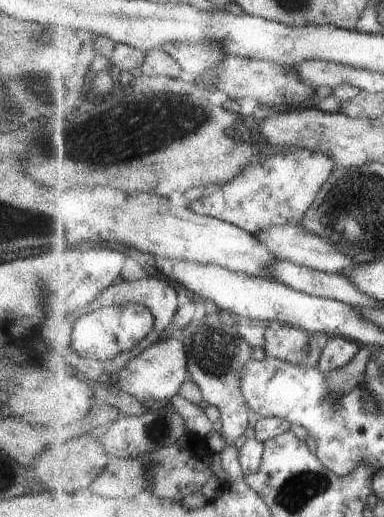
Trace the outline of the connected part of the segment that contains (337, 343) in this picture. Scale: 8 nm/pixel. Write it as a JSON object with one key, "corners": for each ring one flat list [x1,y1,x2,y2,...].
{"corners":[[342,335,333,336,328,347,324,348,318,367,327,374,338,371,338,369,346,367,348,363,352,363,362,348,364,345,357,340,348,339]]}

